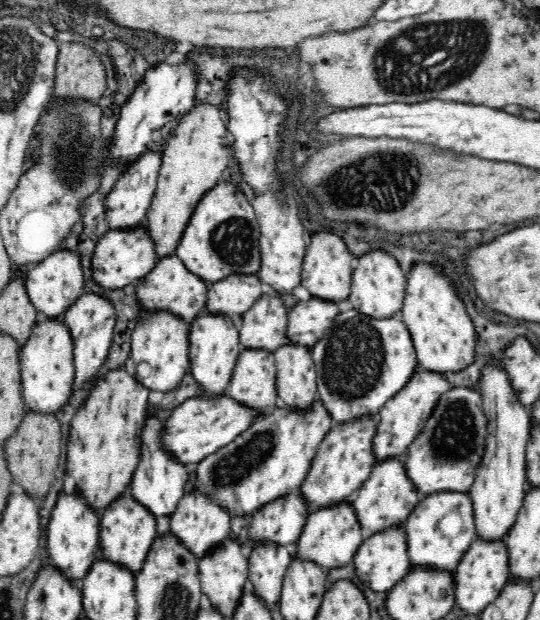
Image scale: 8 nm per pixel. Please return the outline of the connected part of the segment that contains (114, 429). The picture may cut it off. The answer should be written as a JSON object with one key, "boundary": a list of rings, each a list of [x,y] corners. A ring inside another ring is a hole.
{"boundary":[[[124,369],[108,372],[103,379],[98,380],[93,391],[89,394],[87,401],[83,404],[83,407],[75,414],[72,419],[72,426],[69,432],[69,439],[67,442],[66,450],[66,472],[72,476],[74,480],[74,498],[82,502],[83,506],[86,506],[86,510],[94,511],[97,514],[98,510],[105,510],[110,505],[121,499],[122,495],[125,495],[129,490],[130,483],[132,482],[134,473],[137,471],[137,466],[141,462],[141,454],[144,452],[144,431],[147,425],[147,413],[149,405],[149,391],[142,387],[137,381],[137,377],[128,375]]]}

